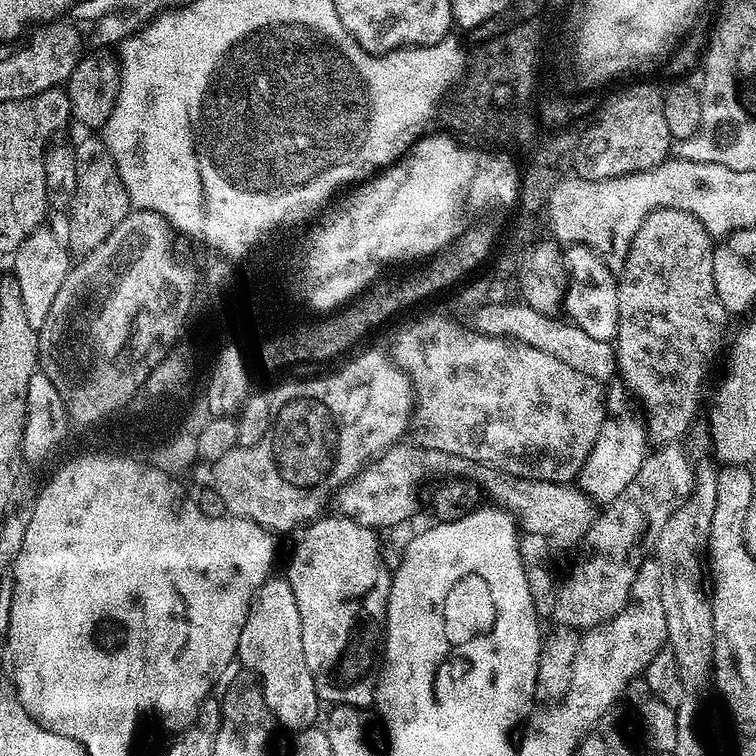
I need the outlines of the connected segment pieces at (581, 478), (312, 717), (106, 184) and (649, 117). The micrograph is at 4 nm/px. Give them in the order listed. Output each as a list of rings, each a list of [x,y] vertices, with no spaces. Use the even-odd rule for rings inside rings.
[[[605,419],[602,430],[598,430],[598,438],[591,448],[590,455],[580,470],[576,484],[583,494],[593,503],[607,506],[611,501],[633,482],[639,467],[649,451],[646,428],[639,420]]]
[[[269,578],[256,592],[246,618],[246,626],[242,626],[242,638],[238,642],[238,660],[245,669],[256,673],[260,688],[264,692],[266,706],[276,717],[281,729],[289,728],[292,734],[302,732],[317,723],[322,716],[322,701],[316,693],[314,678],[310,674],[310,666],[306,666],[306,654],[302,654],[302,618],[298,618],[298,602],[294,602],[294,590],[290,590],[287,579]]]
[[[88,134],[88,137],[74,148],[76,154],[76,190],[70,197],[72,205],[68,208],[68,236],[66,235],[66,247],[69,253],[75,254],[77,257],[87,256],[90,250],[94,250],[98,246],[102,246],[102,242],[106,242],[106,238],[110,234],[110,230],[114,230],[114,226],[118,226],[118,222],[122,222],[122,218],[126,218],[130,211],[128,203],[128,195],[122,186],[122,178],[116,169],[116,163],[112,161],[112,155],[105,148],[103,139],[96,134]]]
[[[644,84],[612,96],[600,108],[596,121],[579,137],[584,146],[575,153],[575,175],[590,181],[613,182],[621,176],[660,168],[668,156],[670,137],[666,130],[661,89]]]

